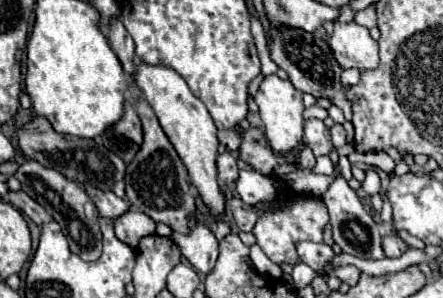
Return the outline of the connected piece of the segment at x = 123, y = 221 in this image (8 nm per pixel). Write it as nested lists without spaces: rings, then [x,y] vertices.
[[[130,208],[128,214],[116,218],[114,224],[116,224],[116,236],[132,248],[138,246],[138,240],[142,236],[150,236],[156,230],[156,222],[152,222],[152,218],[148,218],[144,212],[136,208]]]

